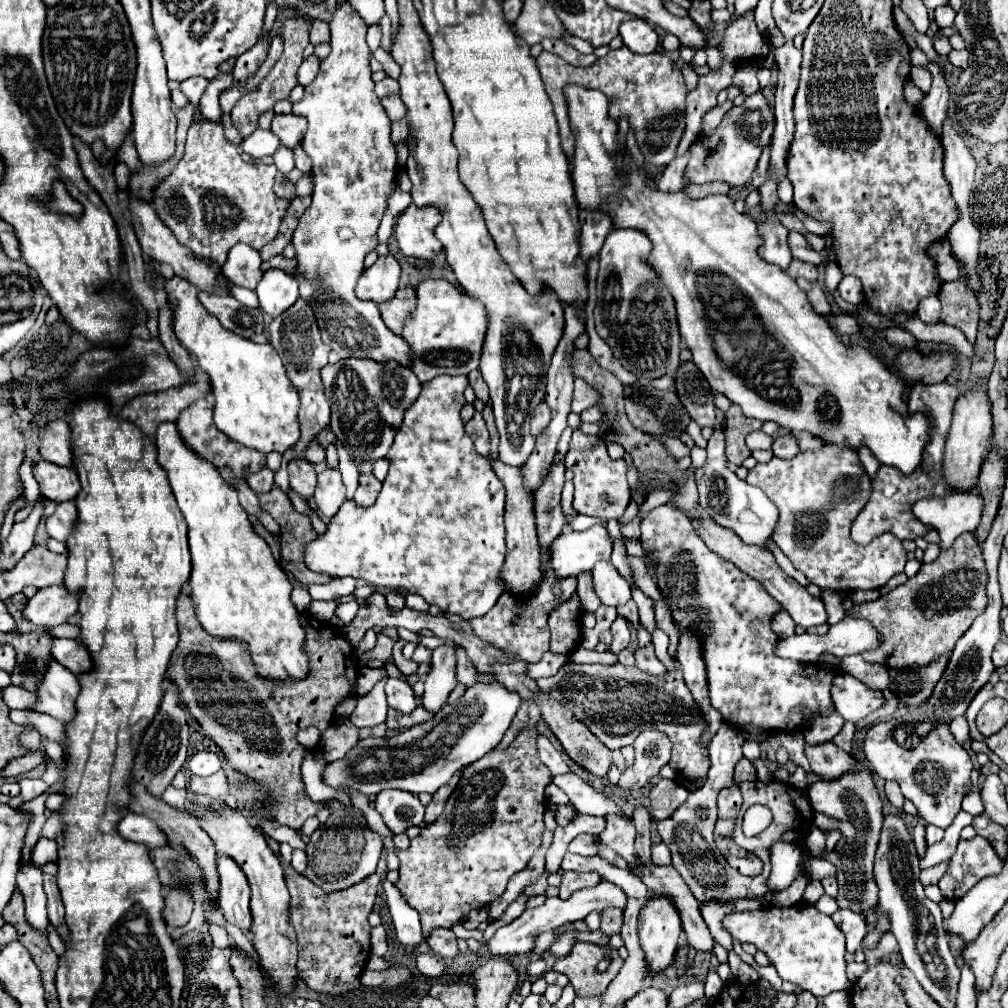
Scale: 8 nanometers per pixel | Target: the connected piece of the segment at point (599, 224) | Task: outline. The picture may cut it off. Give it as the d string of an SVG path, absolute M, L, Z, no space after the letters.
M580 210L580 224L582 224L582 236L580 236L582 260L590 262L590 258L600 252L608 232L612 230L612 220L602 212Z

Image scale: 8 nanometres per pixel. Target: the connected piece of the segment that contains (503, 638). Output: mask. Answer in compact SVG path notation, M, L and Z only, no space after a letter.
M548 570L544 574L542 584L540 584L540 594L536 594L536 598L532 598L532 602L524 602L524 610L520 610L522 614L520 614L520 622L516 626L510 624L512 614L516 614L516 602L512 602L512 598L506 598L506 594L502 594L498 598L496 606L488 614L484 614L482 618L474 618L470 622L470 626L476 632L476 636L484 638L492 646L502 648L508 654L516 654L524 662L538 662L542 658L542 654L548 652L548 648L550 648L548 614L556 606L566 602L574 592L576 592L576 576L572 576L572 578L556 578L556 574L552 570Z

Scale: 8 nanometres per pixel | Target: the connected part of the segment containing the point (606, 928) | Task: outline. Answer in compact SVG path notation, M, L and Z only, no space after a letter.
M606 908L606 910L604 910L604 916L602 916L600 930L602 930L606 936L618 934L620 928L622 928L622 918L624 918L624 910L622 910L622 908Z

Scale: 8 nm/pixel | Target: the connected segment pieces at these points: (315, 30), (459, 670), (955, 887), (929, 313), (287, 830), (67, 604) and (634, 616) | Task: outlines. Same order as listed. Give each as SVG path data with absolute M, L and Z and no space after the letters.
M316 22L316 26L312 26L312 44L318 46L318 44L324 44L324 42L330 42L330 30L328 30L328 24Z
M464 650L458 652L458 666L456 666L456 682L460 682L464 688L470 688L474 684L478 684L478 670L476 666L468 660L468 656L464 654Z
M974 836L970 840L958 842L956 852L948 862L946 874L940 878L938 886L946 900L960 900L976 882L990 874L998 874L1004 862L994 854L986 838Z
M930 294L930 296L922 298L920 304L918 304L916 314L920 316L922 322L936 324L938 322L938 316L940 316L940 300L938 300L938 296L936 294Z
M260 818L260 826L264 828L264 832L274 838L276 842L288 842L292 848L300 848L300 850L306 850L306 844L302 842L300 834L296 830L292 830L290 826L284 826L280 822L270 822L270 820L262 820Z
M62 584L40 588L24 608L24 618L44 628L54 628L72 614L76 614L76 598L72 598Z
M630 600L626 606L620 606L616 610L620 616L624 616L628 622L632 622L632 626L638 626L638 608L636 608L634 600Z

